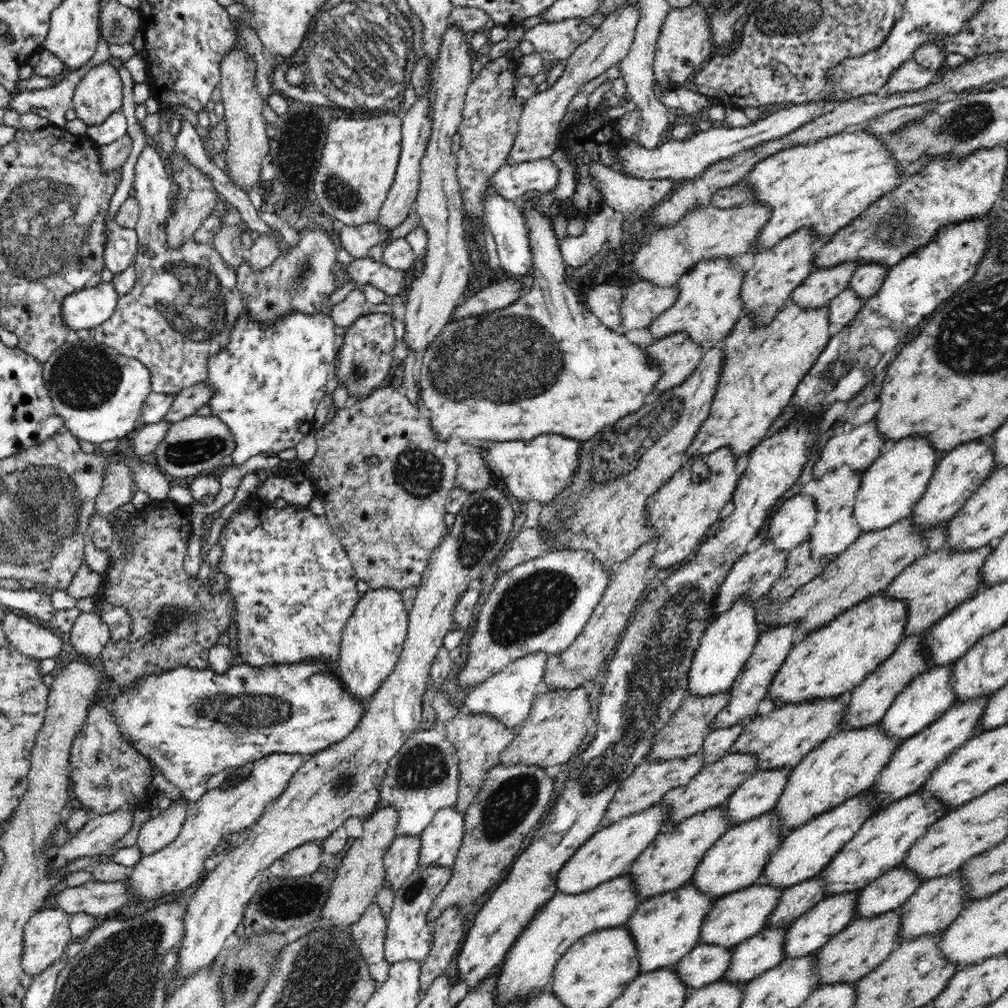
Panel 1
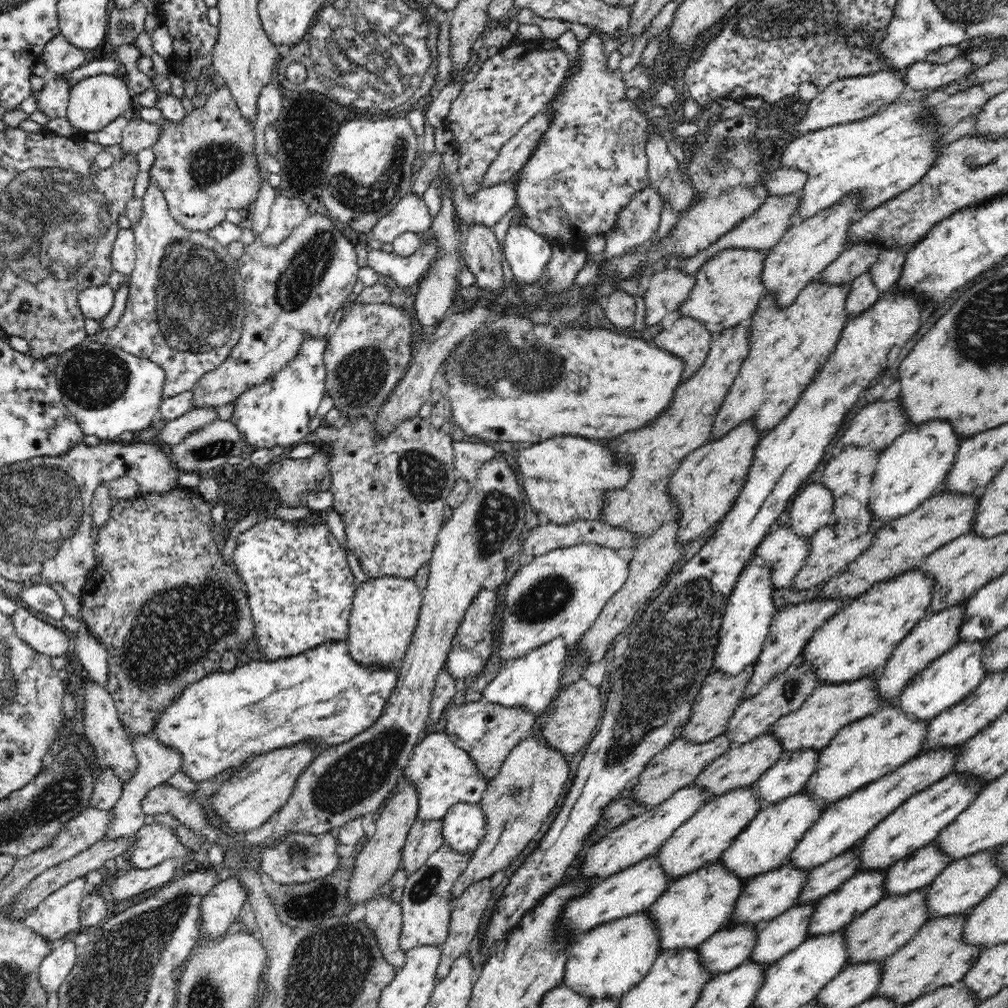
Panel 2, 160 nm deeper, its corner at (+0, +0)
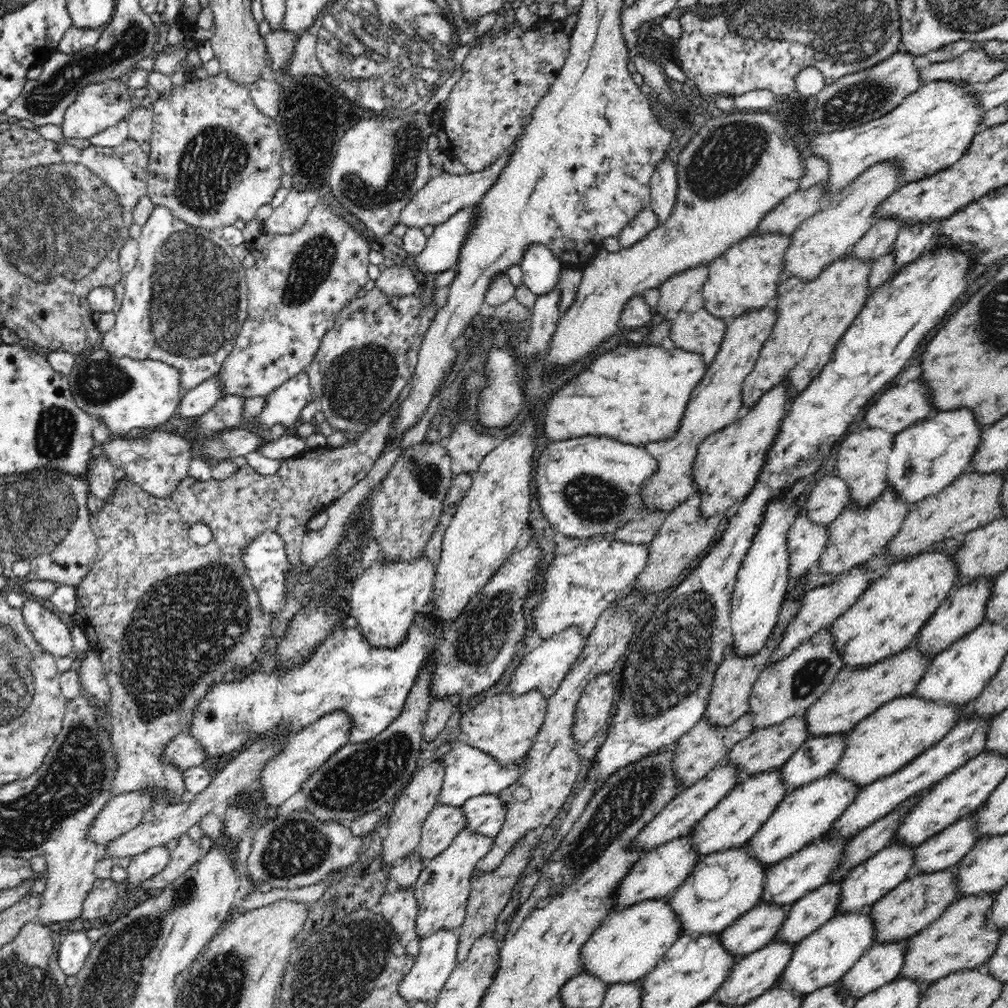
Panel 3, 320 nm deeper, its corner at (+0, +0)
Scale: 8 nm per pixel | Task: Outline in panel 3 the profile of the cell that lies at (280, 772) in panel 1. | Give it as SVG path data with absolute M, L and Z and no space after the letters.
M332 710L300 732L292 734L281 754L272 758L272 762L265 767L257 782L256 787L264 790L264 804L275 810L292 794L302 789L306 780L324 766L326 760L330 760L340 748L350 743L351 728L354 725L353 718L345 710Z

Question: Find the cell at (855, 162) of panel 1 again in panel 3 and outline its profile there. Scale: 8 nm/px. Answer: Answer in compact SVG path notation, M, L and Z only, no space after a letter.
M936 80L924 83L916 92L908 95L892 112L881 116L879 119L868 121L862 126L848 128L842 132L821 133L810 140L810 150L820 158L824 158L830 164L827 191L834 195L840 188L848 186L857 176L860 176L872 164L884 162L884 160L895 160L901 164L903 173L901 179L904 183L920 180L938 173L944 168L956 164L976 136L985 128L982 119L986 110L983 110L979 102L979 92L966 89L969 85L961 80Z

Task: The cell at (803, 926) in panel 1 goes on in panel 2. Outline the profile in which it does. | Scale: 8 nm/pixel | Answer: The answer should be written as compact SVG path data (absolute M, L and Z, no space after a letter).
M868 868L858 872L838 886L834 892L819 898L815 911L810 921L809 936L816 934L828 934L844 929L857 916L878 904L885 897L885 884L887 883L888 868Z

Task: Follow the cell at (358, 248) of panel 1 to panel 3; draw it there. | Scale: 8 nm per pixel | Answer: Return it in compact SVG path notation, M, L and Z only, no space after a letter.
M513 147L507 148L506 152L488 168L480 172L468 172L465 175L440 172L432 178L414 195L414 198L407 204L400 213L402 224L409 227L424 228L428 224L437 227L446 222L453 214L466 207L476 205L478 200L490 190L490 187L500 172L504 170L504 164L508 162L508 156L512 154Z

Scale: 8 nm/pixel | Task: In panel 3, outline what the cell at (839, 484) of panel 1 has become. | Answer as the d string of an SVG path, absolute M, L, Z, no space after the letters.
M866 428L859 432L846 435L845 440L840 442L837 453L835 474L848 484L852 493L852 504L856 507L866 507L884 492L889 486L887 474L887 460L893 447L896 434L880 430L879 428Z

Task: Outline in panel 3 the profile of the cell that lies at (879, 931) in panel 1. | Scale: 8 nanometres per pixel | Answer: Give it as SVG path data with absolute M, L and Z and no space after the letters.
M954 868L938 872L914 872L886 896L871 905L871 917L875 922L876 942L896 942L909 939L924 930L932 921L938 920L943 912L957 899L959 886Z

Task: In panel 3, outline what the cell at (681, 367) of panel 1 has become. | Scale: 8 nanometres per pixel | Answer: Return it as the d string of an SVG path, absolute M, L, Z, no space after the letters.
M704 306L692 314L677 311L671 318L668 345L701 354L709 365L720 350L729 319L714 316Z

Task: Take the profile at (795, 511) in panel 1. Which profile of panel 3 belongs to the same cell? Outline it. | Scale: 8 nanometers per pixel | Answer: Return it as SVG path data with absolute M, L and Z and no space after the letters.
M835 473L822 478L808 496L803 514L818 524L830 524L852 503L848 484Z

